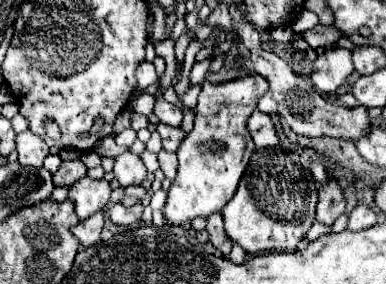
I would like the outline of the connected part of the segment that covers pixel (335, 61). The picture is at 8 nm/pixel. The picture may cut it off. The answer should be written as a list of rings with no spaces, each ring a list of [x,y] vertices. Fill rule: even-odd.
[[[333,46],[315,58],[311,82],[319,92],[331,94],[345,84],[345,80],[353,74],[353,70],[355,68],[351,62],[351,52],[347,48]]]

